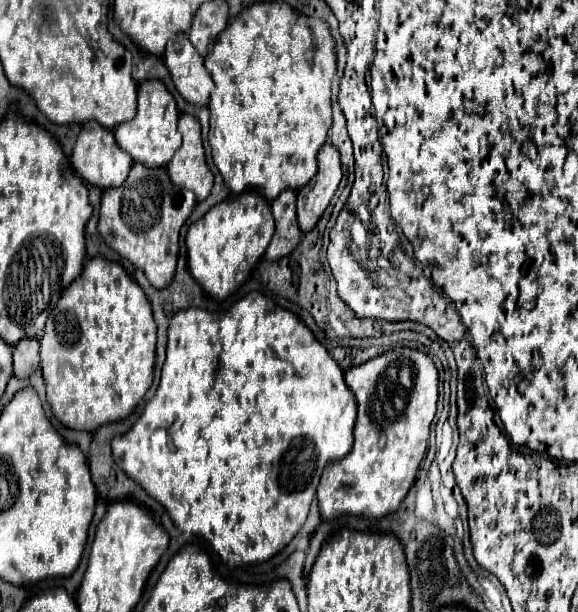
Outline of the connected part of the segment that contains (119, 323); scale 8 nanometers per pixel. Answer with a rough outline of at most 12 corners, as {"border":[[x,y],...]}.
{"border":[[89,259],[41,337],[67,429],[129,417],[153,383],[151,305]]}

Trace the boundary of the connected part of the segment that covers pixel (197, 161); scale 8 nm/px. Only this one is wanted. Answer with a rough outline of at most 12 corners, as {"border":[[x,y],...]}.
{"border":[[179,115],[183,145],[167,165],[171,183],[205,201],[213,173],[205,163],[201,125]]}

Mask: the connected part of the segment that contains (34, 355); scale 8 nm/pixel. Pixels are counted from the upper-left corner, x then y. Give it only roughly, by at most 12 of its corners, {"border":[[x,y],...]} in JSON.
{"border":[[21,339],[13,347],[15,377],[39,369],[39,341]]}

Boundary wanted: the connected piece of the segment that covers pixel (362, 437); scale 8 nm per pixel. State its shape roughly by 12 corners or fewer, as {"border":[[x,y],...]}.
{"border":[[409,347],[345,371],[355,445],[321,475],[325,521],[399,509],[439,395]]}

